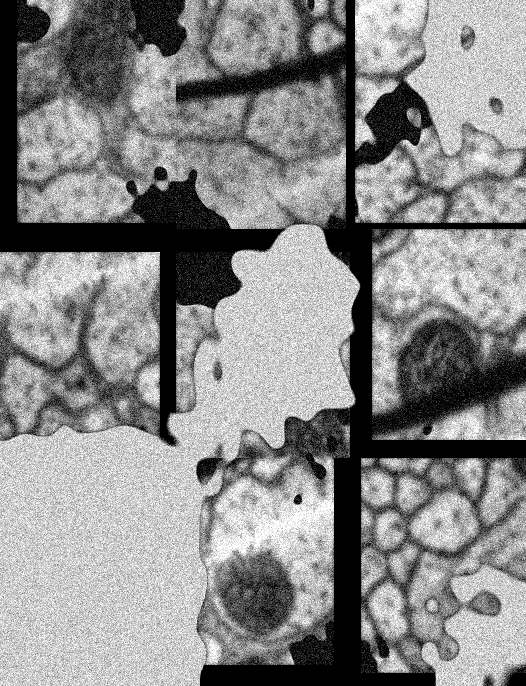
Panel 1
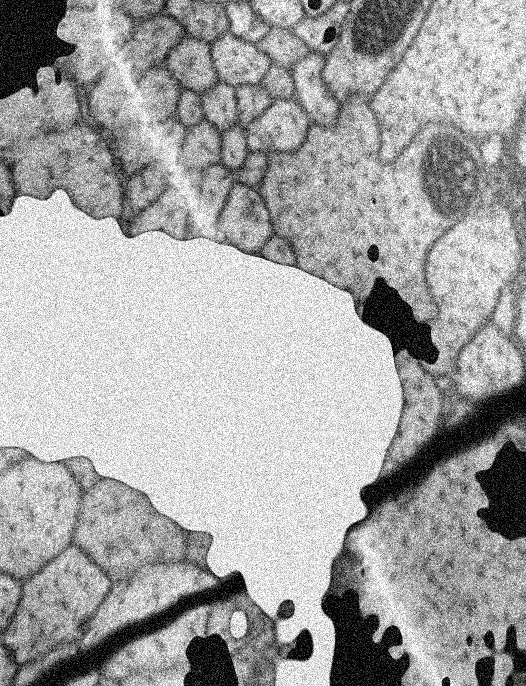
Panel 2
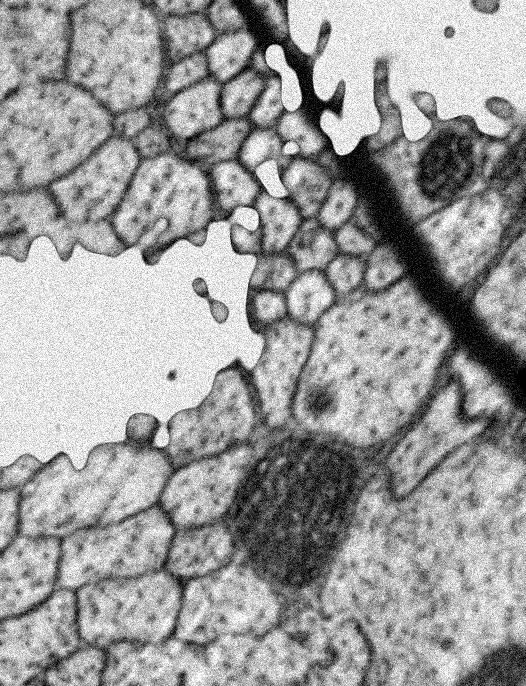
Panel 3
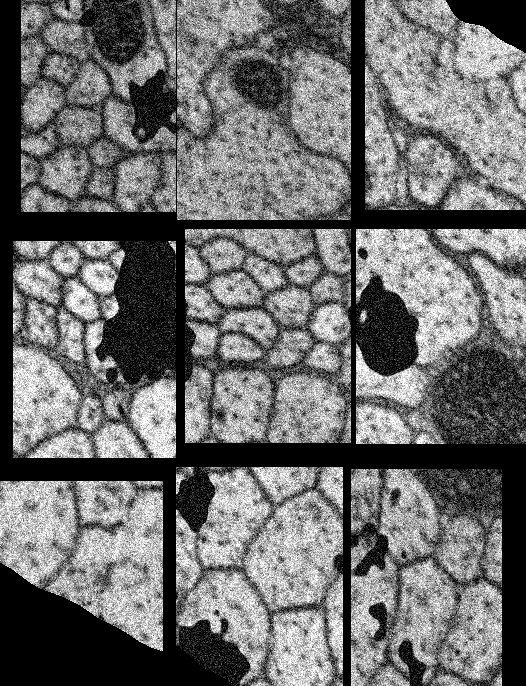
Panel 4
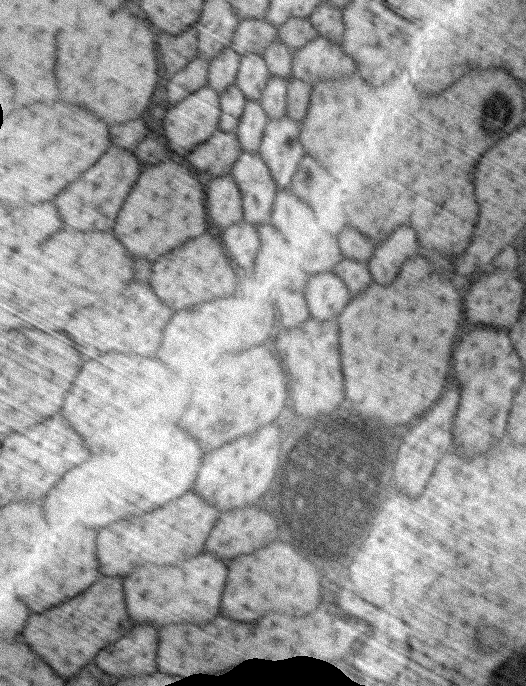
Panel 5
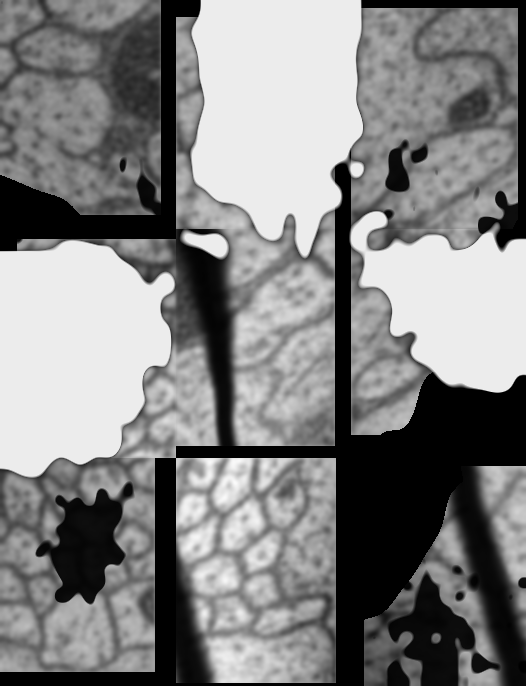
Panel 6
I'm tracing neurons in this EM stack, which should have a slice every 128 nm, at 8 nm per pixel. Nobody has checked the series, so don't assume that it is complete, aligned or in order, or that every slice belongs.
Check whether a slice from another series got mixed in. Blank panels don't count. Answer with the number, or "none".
none

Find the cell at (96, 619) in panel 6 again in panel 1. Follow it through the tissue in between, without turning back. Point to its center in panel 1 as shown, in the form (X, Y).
(469, 476)

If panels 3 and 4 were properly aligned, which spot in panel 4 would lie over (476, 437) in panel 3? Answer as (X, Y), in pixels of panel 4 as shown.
(512, 251)

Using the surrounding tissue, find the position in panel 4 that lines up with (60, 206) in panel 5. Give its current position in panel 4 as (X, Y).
(99, 520)

